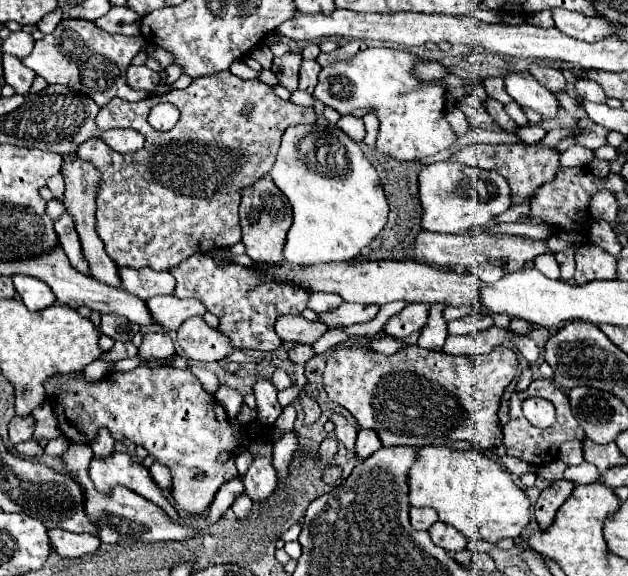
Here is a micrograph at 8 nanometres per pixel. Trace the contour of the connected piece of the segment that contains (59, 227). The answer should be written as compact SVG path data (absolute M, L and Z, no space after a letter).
M68 210L62 212L62 216L54 222L54 230L58 234L58 240L60 240L60 246L64 248L70 264L78 270L78 272L84 272L88 274L88 262L82 254L82 246L80 246L80 240L78 240L78 234L76 234L76 226L72 222L72 216L68 214Z

